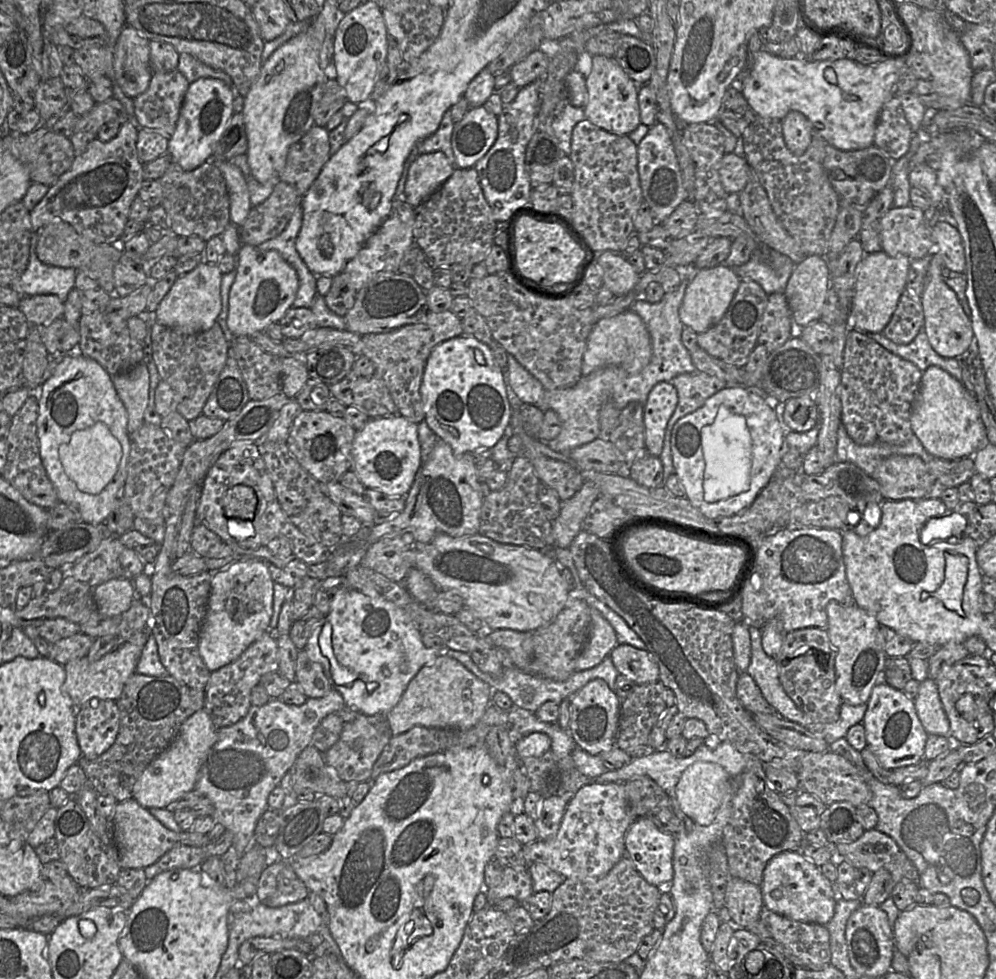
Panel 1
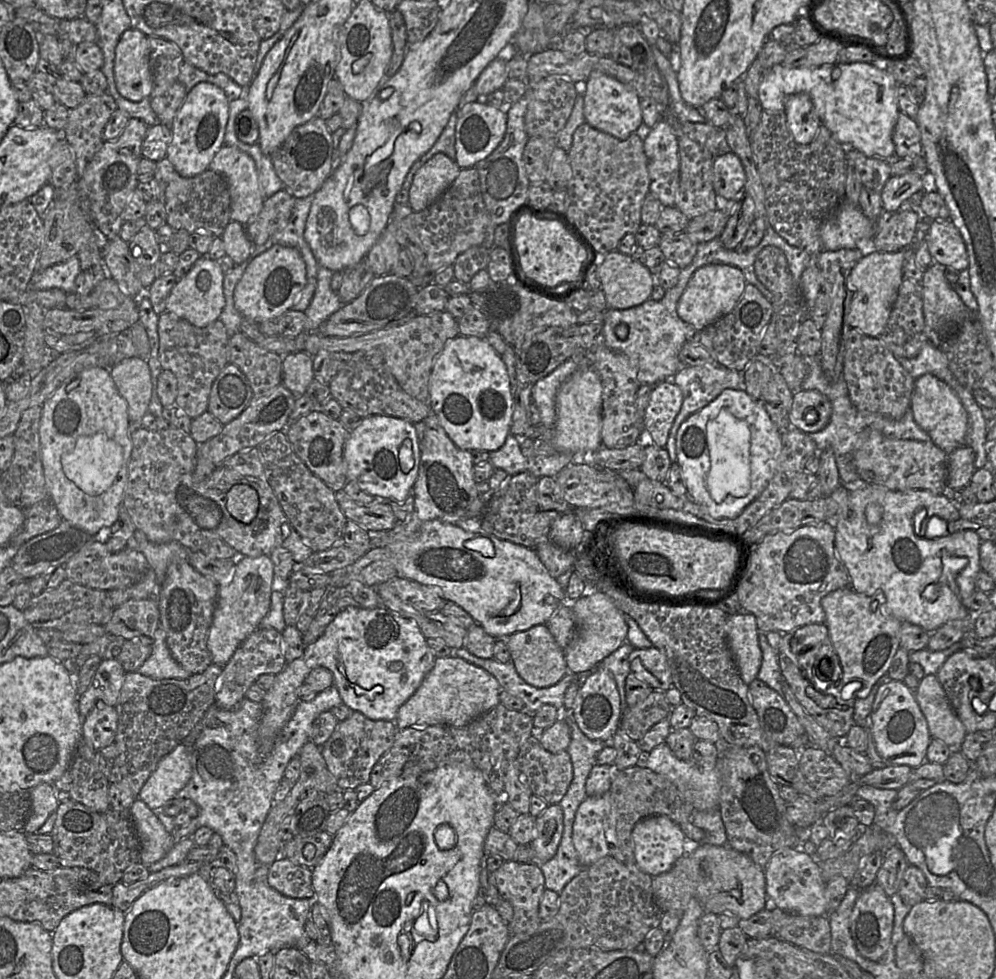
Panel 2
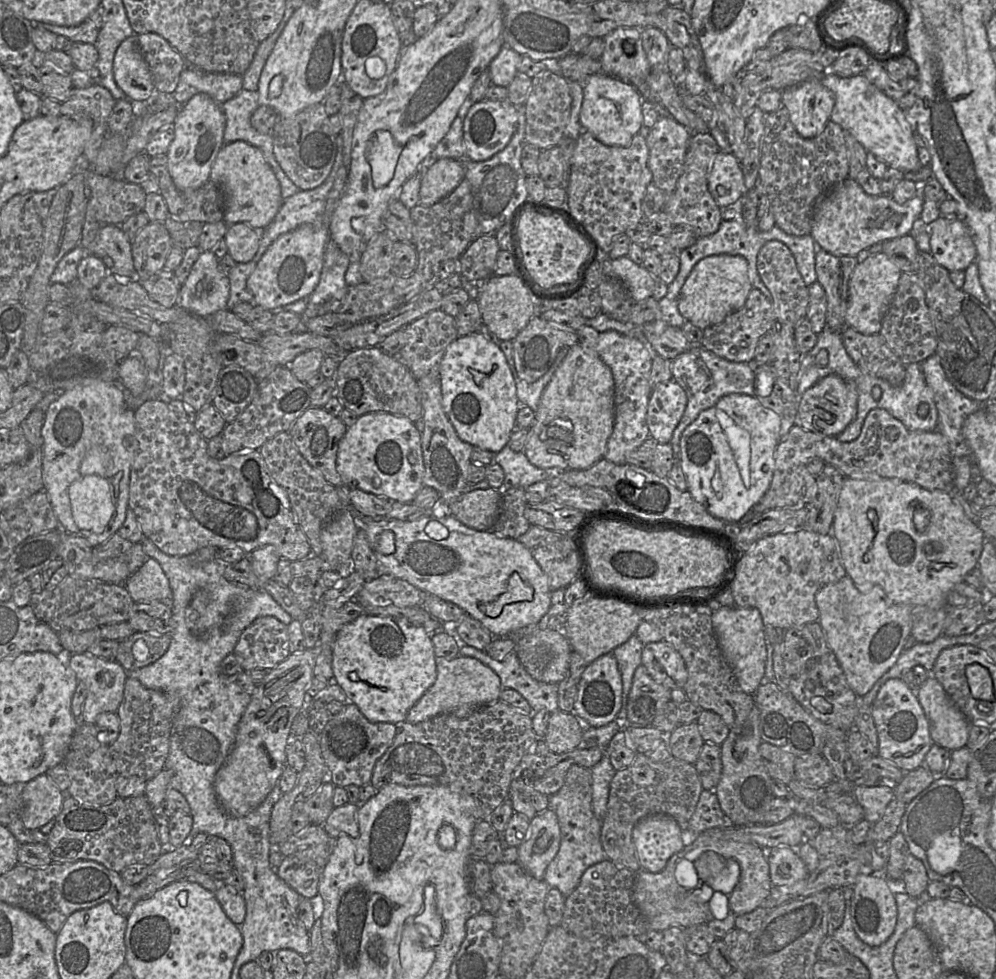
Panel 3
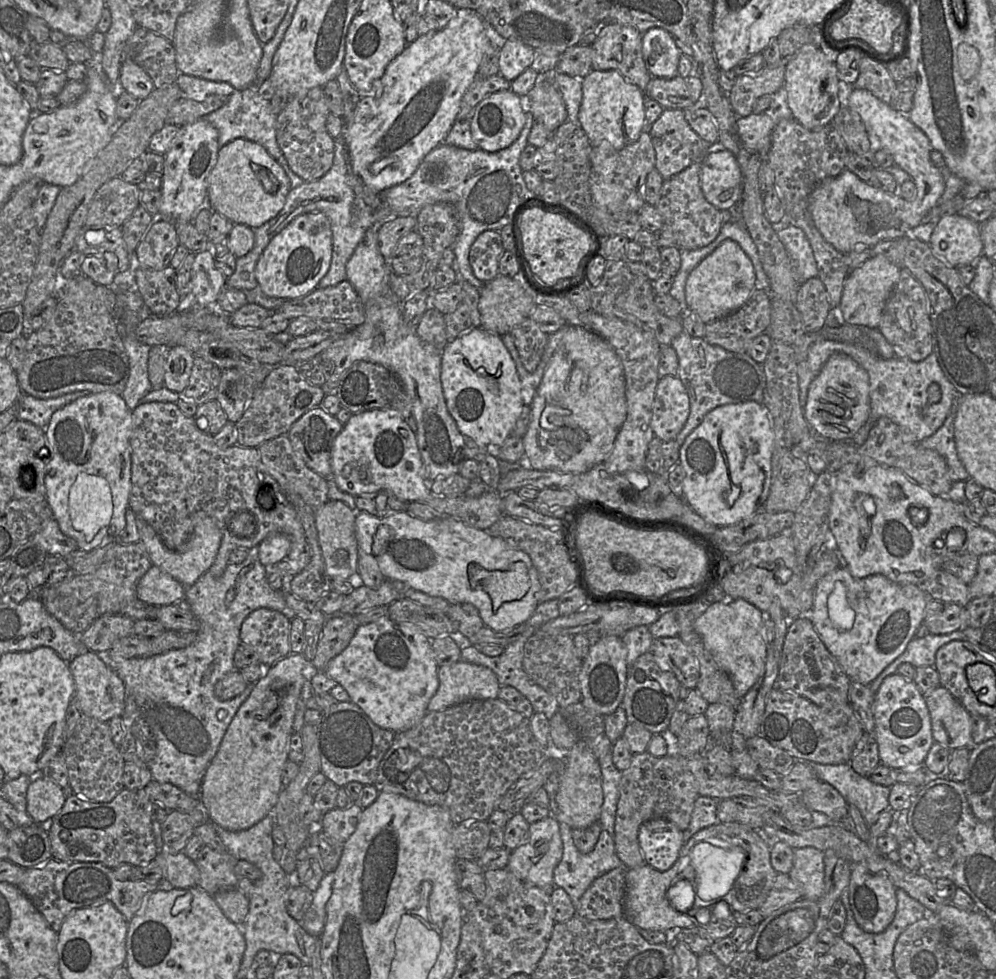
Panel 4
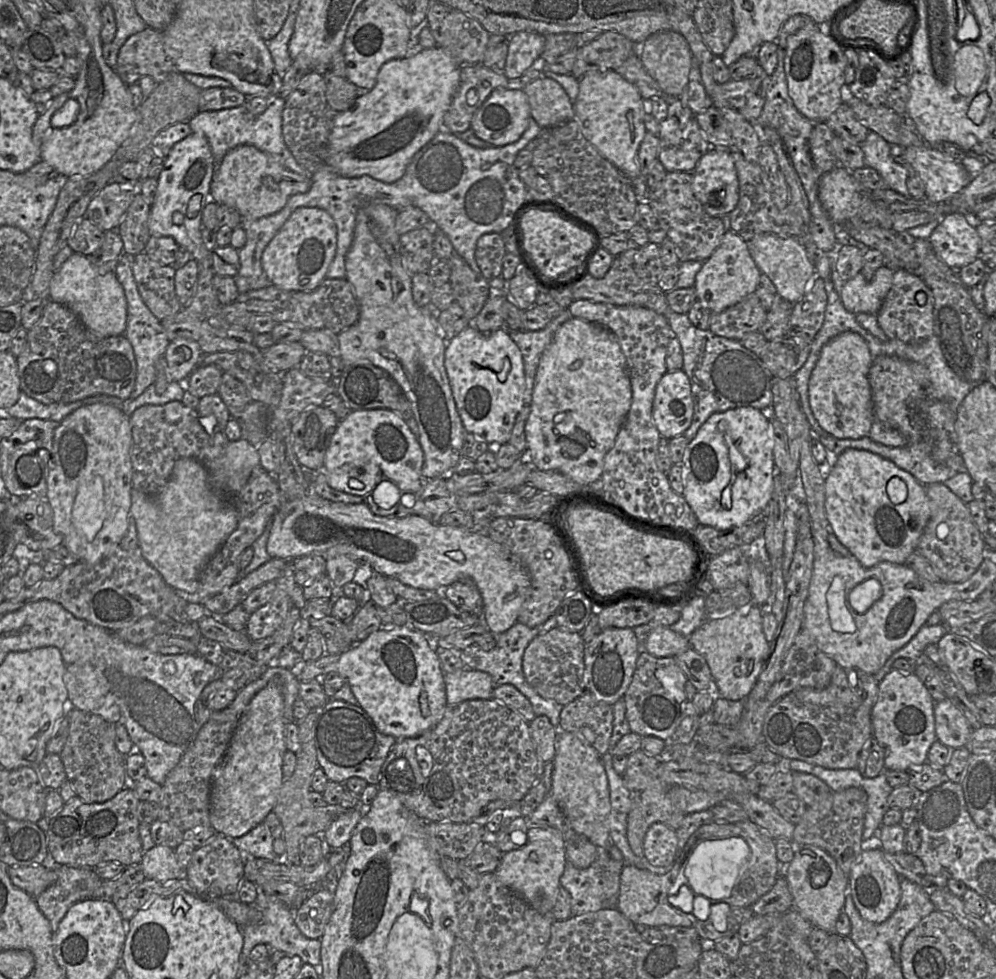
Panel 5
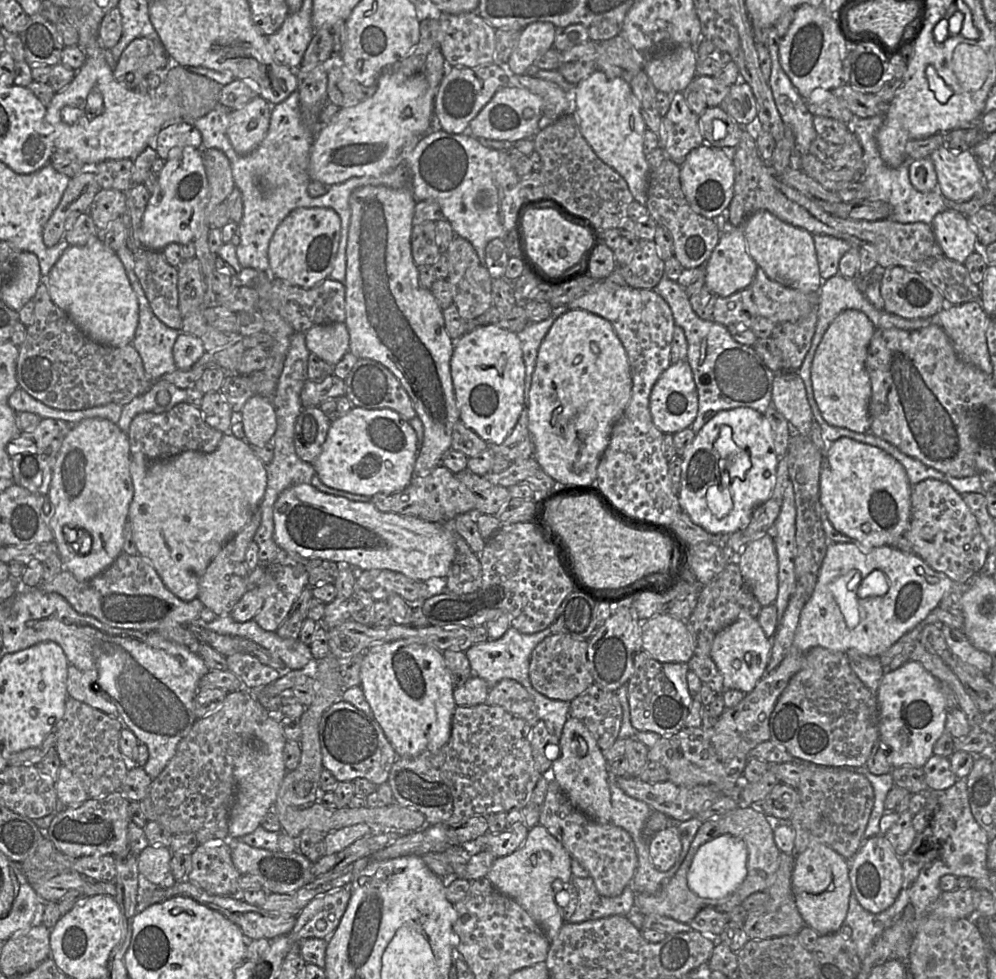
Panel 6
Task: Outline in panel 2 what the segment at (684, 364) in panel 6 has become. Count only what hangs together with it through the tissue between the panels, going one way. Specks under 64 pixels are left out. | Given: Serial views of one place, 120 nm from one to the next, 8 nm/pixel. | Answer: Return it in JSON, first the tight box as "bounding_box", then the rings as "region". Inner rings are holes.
{"bounding_box":[644,378,682,446],"region":[[[667,378],[653,389],[644,413],[644,428],[651,434],[657,446],[666,446],[682,402],[682,390],[674,383],[673,378]]]}

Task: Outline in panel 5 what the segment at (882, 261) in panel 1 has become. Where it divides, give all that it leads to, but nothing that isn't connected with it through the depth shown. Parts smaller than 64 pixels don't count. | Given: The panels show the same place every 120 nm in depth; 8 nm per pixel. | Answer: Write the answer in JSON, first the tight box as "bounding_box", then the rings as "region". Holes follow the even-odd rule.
{"bounding_box":[840,264,894,315],"region":[[[884,264],[875,271],[869,281],[859,272],[850,280],[843,282],[840,298],[844,308],[854,315],[858,313],[877,315],[892,286],[894,271]]]}

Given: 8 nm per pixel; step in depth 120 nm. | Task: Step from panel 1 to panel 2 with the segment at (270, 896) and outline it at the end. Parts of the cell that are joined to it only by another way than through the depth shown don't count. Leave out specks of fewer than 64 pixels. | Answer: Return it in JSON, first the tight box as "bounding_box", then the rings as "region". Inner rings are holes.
{"bounding_box":[266,850,314,899],"region":[[[280,850],[277,860],[269,867],[266,882],[289,898],[310,899],[314,896],[312,869],[293,863]]]}

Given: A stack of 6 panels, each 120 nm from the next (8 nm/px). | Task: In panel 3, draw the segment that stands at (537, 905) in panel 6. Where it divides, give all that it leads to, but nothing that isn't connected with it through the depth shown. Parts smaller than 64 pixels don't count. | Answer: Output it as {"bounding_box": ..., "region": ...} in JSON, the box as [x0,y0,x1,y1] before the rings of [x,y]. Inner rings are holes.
{"bounding_box":[518,808,560,880],"region":[[[548,808],[530,820],[529,837],[518,847],[518,863],[526,872],[543,880],[549,863],[560,847],[560,826],[556,813]]]}

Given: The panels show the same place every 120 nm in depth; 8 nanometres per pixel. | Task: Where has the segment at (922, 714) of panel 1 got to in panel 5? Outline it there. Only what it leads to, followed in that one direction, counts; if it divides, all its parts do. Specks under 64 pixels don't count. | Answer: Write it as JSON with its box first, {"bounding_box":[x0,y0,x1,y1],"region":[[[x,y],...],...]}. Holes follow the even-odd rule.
{"bounding_box":[934,697,972,749],"region":[[[948,697],[935,703],[934,717],[938,741],[950,749],[969,742],[972,728],[963,712]]]}

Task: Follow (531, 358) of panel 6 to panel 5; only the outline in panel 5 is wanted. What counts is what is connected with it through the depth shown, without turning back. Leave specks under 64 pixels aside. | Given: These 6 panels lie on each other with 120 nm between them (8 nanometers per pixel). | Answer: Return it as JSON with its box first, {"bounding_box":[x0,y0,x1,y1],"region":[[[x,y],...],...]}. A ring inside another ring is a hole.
{"bounding_box":[508,307,572,406],"region":[[[568,307],[541,330],[508,330],[509,336],[519,347],[523,358],[525,373],[525,406],[530,406],[532,402],[536,371],[543,351],[550,344],[555,331],[572,317]]]}

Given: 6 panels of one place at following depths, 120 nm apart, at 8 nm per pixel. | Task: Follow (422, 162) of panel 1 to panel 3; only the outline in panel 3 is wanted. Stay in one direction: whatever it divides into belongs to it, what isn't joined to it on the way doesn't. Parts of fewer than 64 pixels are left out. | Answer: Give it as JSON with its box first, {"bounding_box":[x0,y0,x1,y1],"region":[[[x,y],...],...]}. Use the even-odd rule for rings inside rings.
{"bounding_box":[419,158,464,206],"region":[[[440,158],[431,164],[421,178],[419,204],[430,206],[449,195],[464,179],[461,160]]]}

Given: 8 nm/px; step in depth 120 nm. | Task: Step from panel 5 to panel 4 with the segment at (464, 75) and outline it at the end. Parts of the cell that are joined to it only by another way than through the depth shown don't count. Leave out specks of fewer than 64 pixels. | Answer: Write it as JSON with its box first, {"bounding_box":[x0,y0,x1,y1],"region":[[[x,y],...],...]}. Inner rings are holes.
{"bounding_box":[457,73,511,120],"region":[[[499,73],[488,78],[476,78],[464,93],[457,120],[469,119],[476,105],[491,94],[510,89],[511,82]]]}

